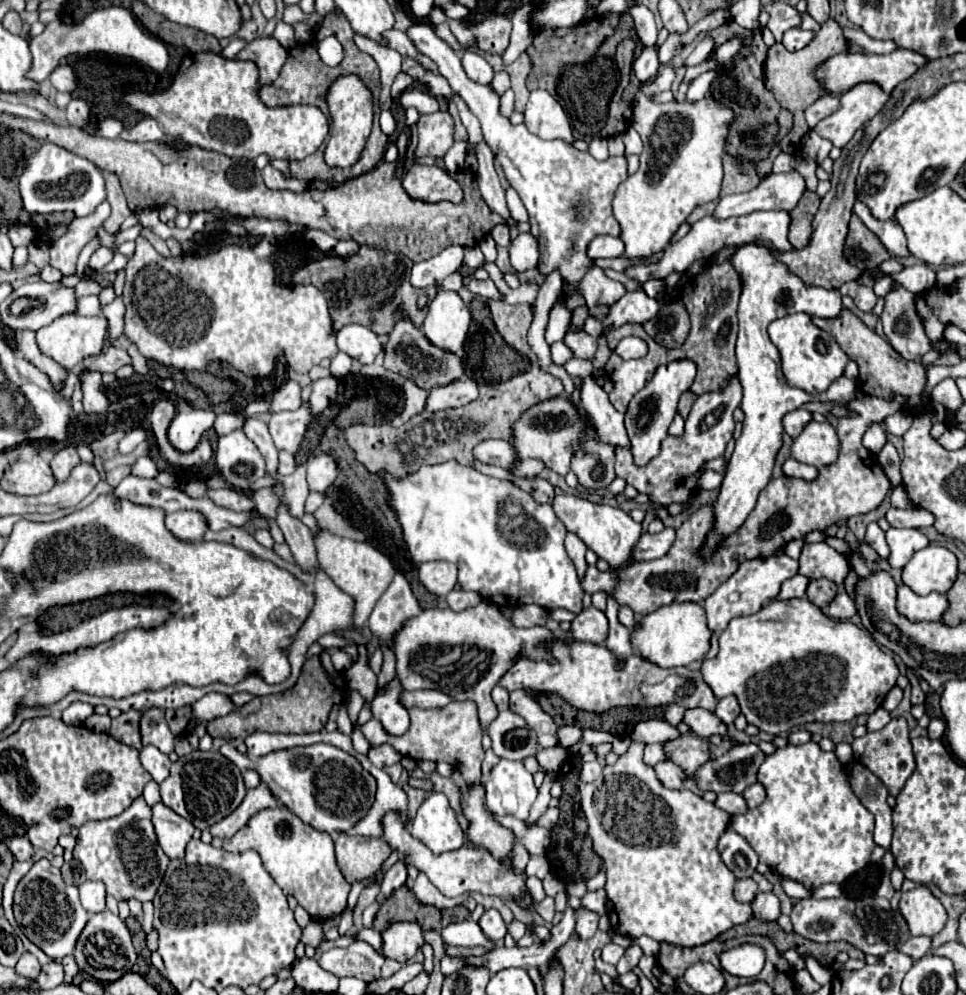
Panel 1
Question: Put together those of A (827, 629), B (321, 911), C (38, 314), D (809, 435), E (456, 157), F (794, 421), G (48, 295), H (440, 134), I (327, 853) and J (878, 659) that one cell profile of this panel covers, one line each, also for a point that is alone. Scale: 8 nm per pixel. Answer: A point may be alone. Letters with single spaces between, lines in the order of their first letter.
A J
B I
C G
D
E
F
H

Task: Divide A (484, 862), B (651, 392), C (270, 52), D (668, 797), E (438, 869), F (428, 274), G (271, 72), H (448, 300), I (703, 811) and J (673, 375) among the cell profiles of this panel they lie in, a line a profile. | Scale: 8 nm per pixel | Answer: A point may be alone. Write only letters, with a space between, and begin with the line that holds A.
A E
B J
C G
D I
F
H

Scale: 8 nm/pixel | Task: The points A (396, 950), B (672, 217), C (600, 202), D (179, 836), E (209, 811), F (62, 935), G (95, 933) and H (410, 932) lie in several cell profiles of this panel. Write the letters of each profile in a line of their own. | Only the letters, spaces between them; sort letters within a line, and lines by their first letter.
A H
B
C
D
E
F
G

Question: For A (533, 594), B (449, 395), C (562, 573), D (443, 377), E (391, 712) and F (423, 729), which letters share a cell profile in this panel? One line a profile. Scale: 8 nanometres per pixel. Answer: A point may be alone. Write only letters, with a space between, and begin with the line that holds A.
A C
B
D
E
F

